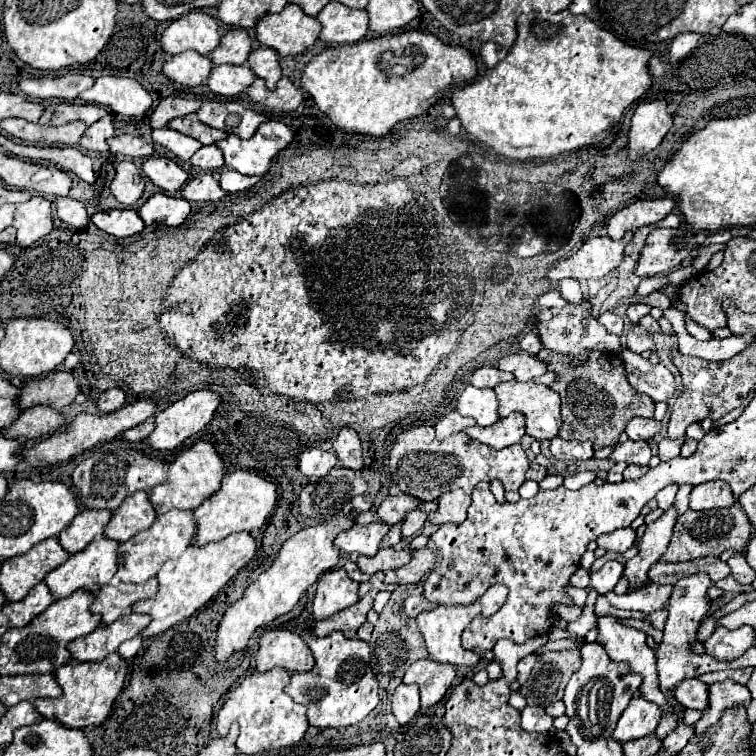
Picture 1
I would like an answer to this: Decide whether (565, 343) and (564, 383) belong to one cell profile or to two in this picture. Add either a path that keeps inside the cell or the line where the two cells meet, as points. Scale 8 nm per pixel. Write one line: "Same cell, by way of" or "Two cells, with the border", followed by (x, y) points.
Two cells, with the border (548, 349), (567, 356), (572, 366), (585, 364), (591, 351), (620, 353)

